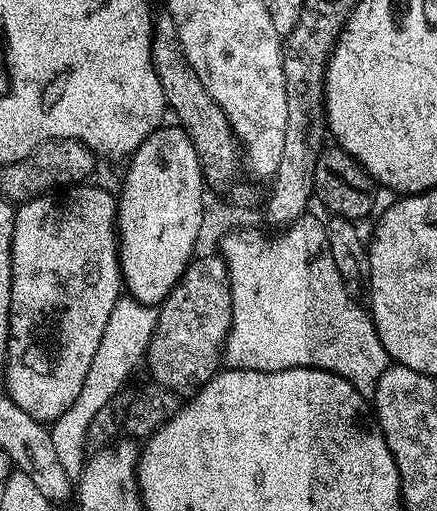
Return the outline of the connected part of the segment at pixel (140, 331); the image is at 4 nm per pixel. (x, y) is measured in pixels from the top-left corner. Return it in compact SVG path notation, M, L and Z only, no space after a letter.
M129 294L123 295L116 306L112 306L112 314L108 314L108 326L104 326L100 346L96 346L96 355L92 357L92 366L88 366L88 374L84 378L84 386L80 386L80 394L76 394L76 402L72 402L70 408L64 408L50 428L52 446L56 446L60 466L64 466L70 477L77 478L82 474L84 457L88 452L86 435L89 423L117 392L127 387L126 379L133 374L137 364L143 363L146 347L150 345L157 321L157 307L142 304Z

